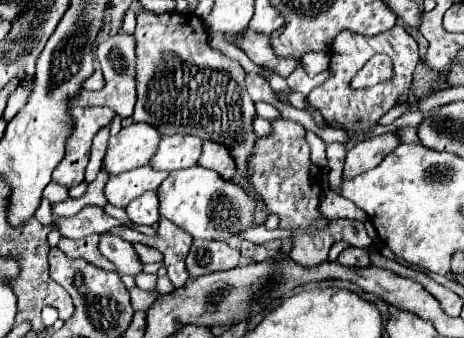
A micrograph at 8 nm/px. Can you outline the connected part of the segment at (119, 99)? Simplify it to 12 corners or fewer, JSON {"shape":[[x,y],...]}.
{"shape":[[125,31],[107,37],[96,57],[105,87],[79,93],[69,107],[105,105],[131,117],[135,45]]}

